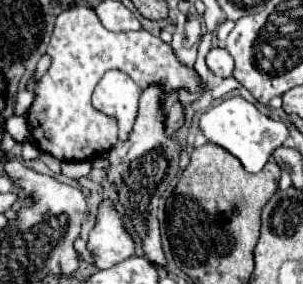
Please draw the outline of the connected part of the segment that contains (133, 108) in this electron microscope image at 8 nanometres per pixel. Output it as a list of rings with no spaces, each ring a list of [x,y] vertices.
[[[109,70],[93,92],[93,106],[117,120],[121,142],[127,140],[135,124],[139,94],[139,86],[121,70]]]

